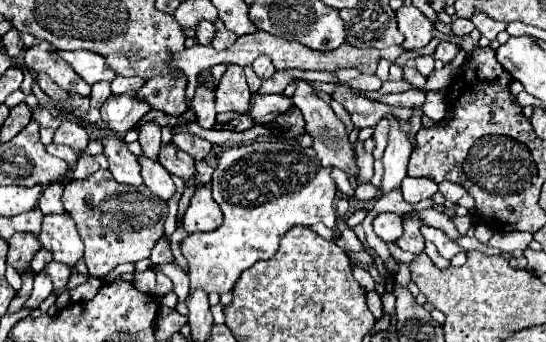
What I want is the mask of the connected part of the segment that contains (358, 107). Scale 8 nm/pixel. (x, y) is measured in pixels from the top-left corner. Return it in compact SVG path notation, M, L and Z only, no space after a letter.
M340 84L340 88L332 94L332 98L336 102L340 102L348 110L348 114L352 118L352 124L356 128L376 126L376 122L380 118L384 118L386 114L392 114L392 116L396 116L400 120L410 120L412 114L414 114L414 108L390 106L390 104L384 104L384 102L370 100L370 98L360 96L360 94L354 94L348 84Z

